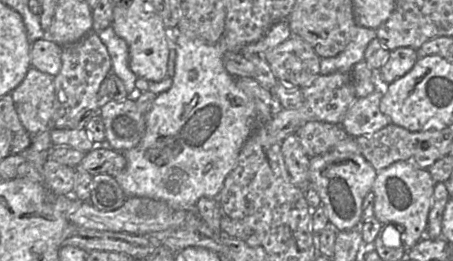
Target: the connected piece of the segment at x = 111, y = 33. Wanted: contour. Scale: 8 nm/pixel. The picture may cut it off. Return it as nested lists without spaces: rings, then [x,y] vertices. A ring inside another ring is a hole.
[[[111,26],[98,32],[100,39],[108,49],[112,60],[112,72],[123,82],[129,96],[137,93],[137,75],[129,66],[129,48],[126,41],[120,38]]]

